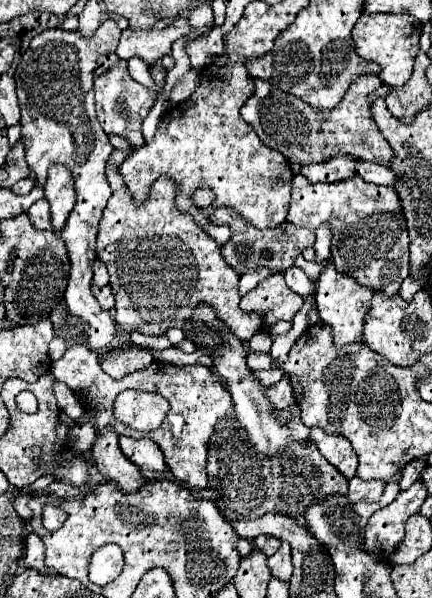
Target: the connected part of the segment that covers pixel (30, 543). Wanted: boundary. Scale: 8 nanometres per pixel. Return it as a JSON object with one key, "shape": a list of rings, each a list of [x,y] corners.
{"shape":[[[30,533],[30,537],[26,539],[24,565],[26,565],[28,569],[36,569],[38,573],[48,575],[48,577],[56,577],[56,575],[58,575],[58,573],[54,573],[52,569],[48,569],[48,567],[44,565],[44,545],[42,545],[42,541],[40,541],[34,533]]]}

